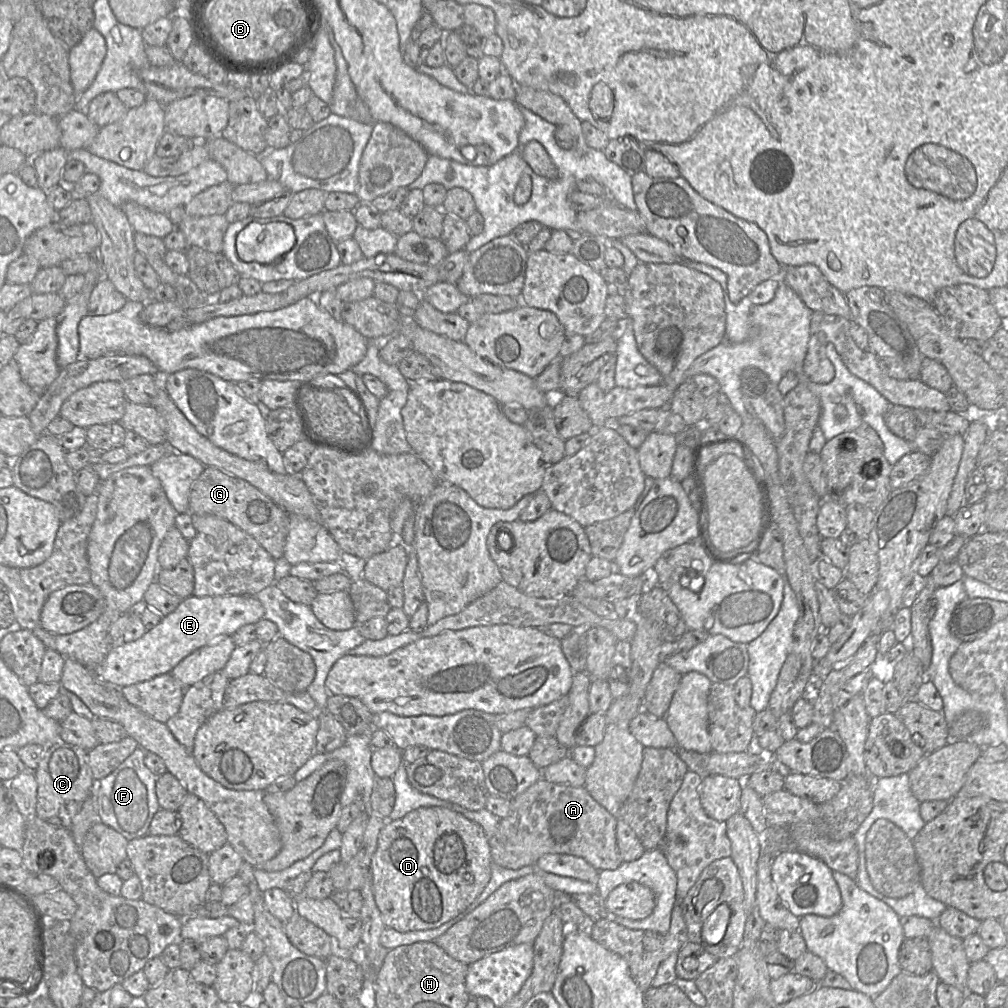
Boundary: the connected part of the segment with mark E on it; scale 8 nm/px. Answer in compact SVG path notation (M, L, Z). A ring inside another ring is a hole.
M188 596L141 638L133 642L114 644L104 661L95 669L95 674L112 687L122 688L170 673L179 662L195 650L220 637L232 636L246 624L257 623L264 618L264 614L265 608L255 596Z

